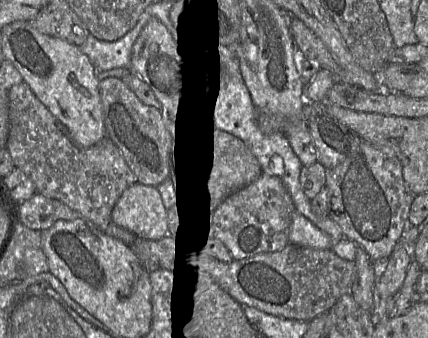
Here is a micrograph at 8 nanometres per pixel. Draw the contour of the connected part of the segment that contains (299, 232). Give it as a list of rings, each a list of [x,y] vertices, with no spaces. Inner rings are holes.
[[[295,212],[292,216],[288,228],[288,239],[292,244],[316,249],[329,249],[332,246],[329,235],[298,212]]]

